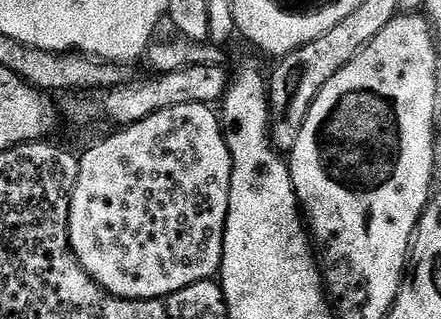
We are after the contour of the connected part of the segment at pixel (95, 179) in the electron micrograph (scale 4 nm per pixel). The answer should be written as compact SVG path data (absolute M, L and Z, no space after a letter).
M186 103L182 107L170 107L166 111L158 111L138 123L121 128L113 137L90 146L84 154L82 152L79 154L78 160L80 170L78 183L72 192L68 238L80 265L98 282L105 293L112 293L116 297L125 297L131 301L155 301L182 291L188 285L215 278L219 274L220 264L224 258L224 228L230 203L232 160L224 138L224 126L213 106Z

